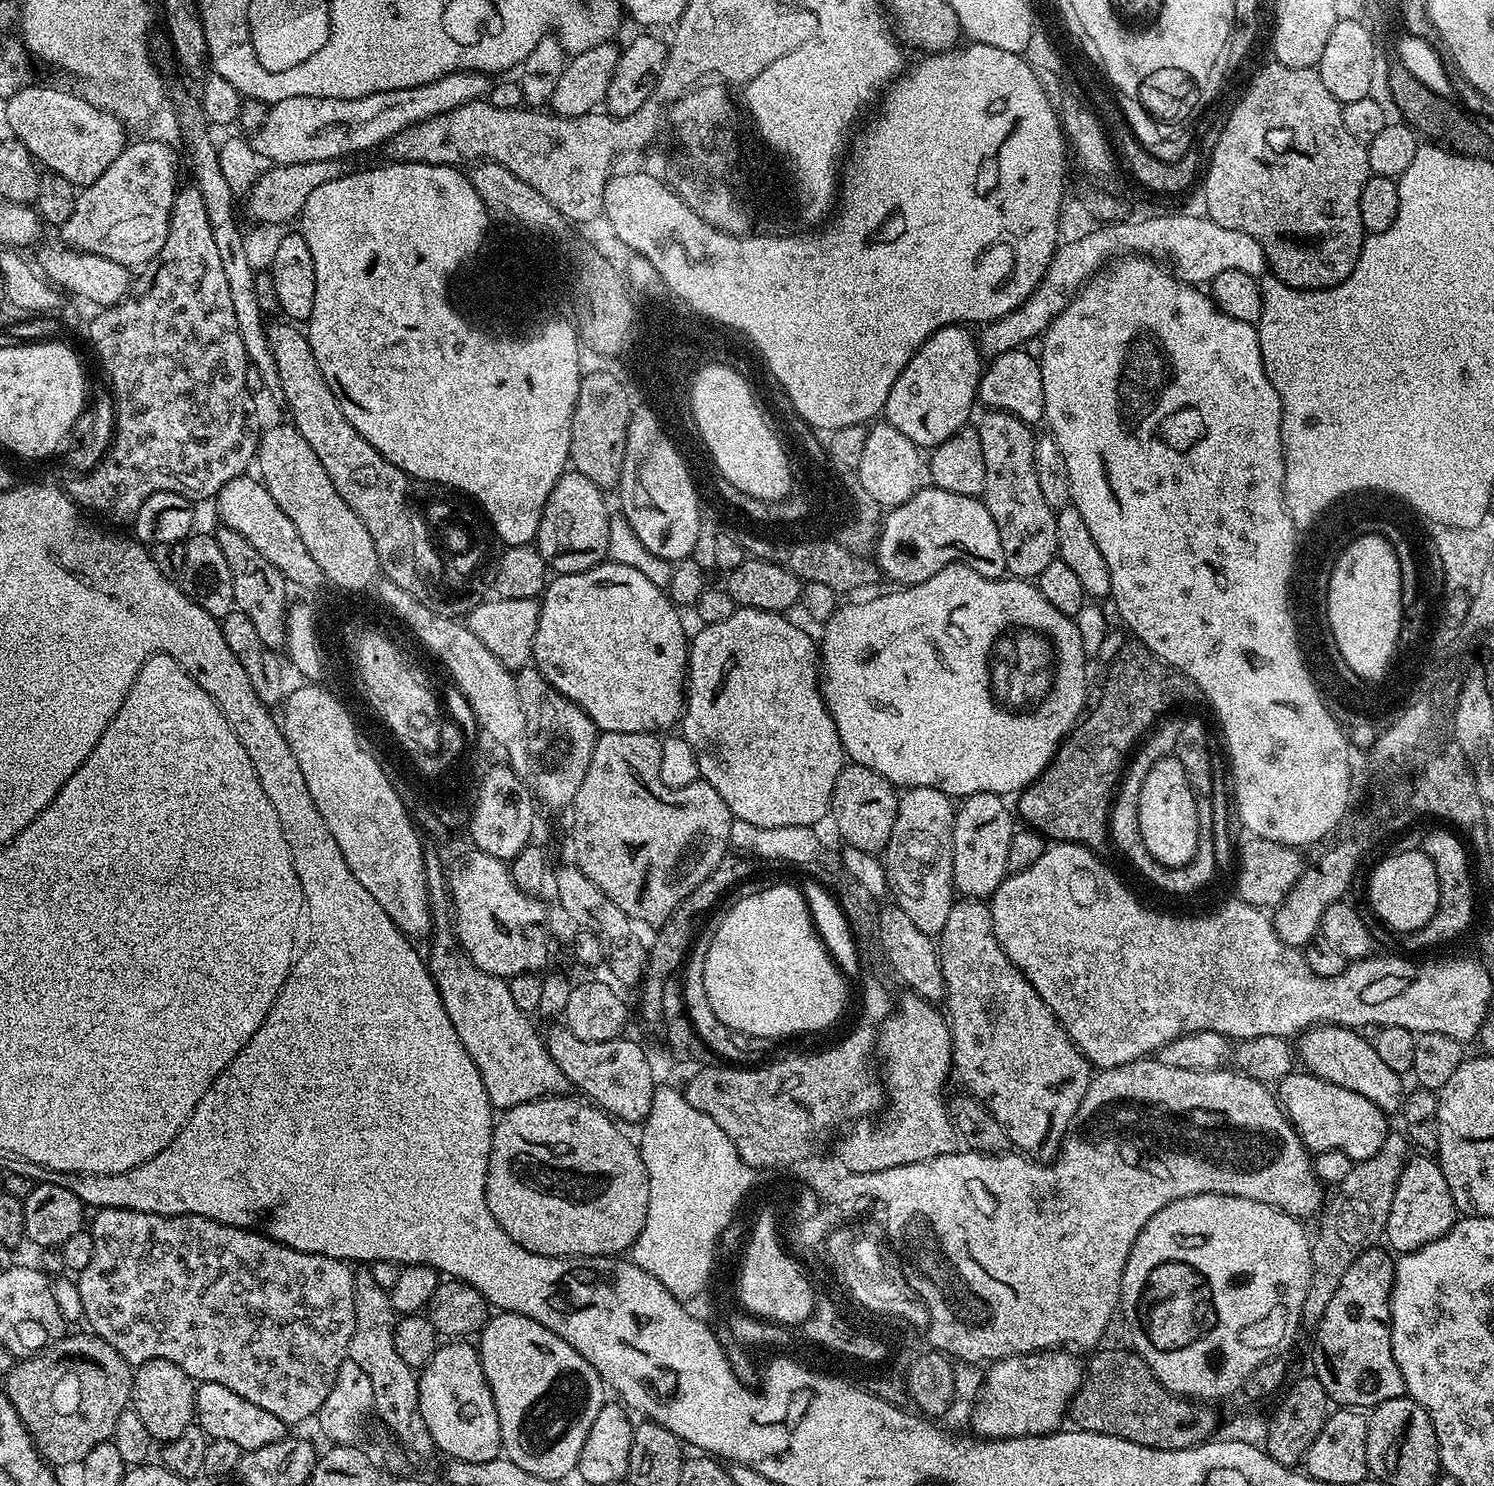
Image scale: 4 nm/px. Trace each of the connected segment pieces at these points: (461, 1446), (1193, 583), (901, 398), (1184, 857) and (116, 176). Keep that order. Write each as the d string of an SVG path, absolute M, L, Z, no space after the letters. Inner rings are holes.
M444 1342L430 1362L419 1369L418 1406L430 1438L452 1460L490 1462L501 1455L498 1410L482 1370L480 1353L468 1342Z
M1124 254L1111 266L1097 272L1077 292L1072 301L1068 303L1066 310L1062 310L1062 314L1058 314L1058 318L1054 318L1054 322L1048 327L1048 331L1042 337L1044 345L1041 346L1040 352L1038 351L1038 359L1040 361L1040 369L1042 370L1042 390L1046 393L1044 420L1046 424L1052 427L1050 435L1053 440L1058 442L1058 450L1062 450L1062 458L1066 458L1066 470L1070 470L1070 486L1072 487L1071 503L1078 510L1078 514L1082 514L1086 527L1090 529L1090 535L1094 538L1094 543L1098 545L1098 550L1102 550L1102 558L1106 558L1106 566L1110 570L1110 586L1112 587L1110 600L1111 603L1116 603L1116 608L1120 611L1121 618L1124 619L1125 626L1123 625L1123 627L1129 633L1134 634L1135 639L1142 641L1158 659L1163 660L1165 664L1172 665L1183 676L1188 676L1191 680L1194 680L1196 685L1200 687L1203 699L1205 701L1208 699L1212 703L1212 708L1216 711L1216 716L1220 719L1221 726L1224 727L1224 740L1228 743L1226 759L1230 765L1230 780L1234 785L1234 812L1238 817L1239 823L1241 820L1249 828L1247 831L1253 836L1261 836L1270 842L1278 842L1291 848L1304 850L1307 849L1307 844L1316 844L1323 836L1330 835L1336 827L1341 827L1342 821L1338 819L1338 814L1334 814L1334 802L1332 802L1332 798L1328 798L1328 780L1326 778L1328 778L1328 759L1333 754L1340 752L1342 741L1340 740L1339 732L1336 732L1335 725L1338 722L1337 718L1329 715L1324 716L1324 708L1320 708L1320 700L1316 700L1316 692L1312 692L1312 684L1308 684L1308 676L1304 676L1304 668L1300 668L1300 656L1296 656L1296 644L1292 644L1292 624L1288 624L1288 608L1284 608L1284 580L1289 579L1289 564L1292 562L1293 553L1292 526L1290 526L1290 523L1288 523L1288 526L1284 526L1284 522L1280 522L1280 516L1282 516L1280 500L1276 500L1276 498L1262 498L1262 494L1258 496L1254 492L1254 488L1246 490L1244 482L1250 482L1250 480L1242 478L1242 464L1244 464L1242 462L1244 460L1244 452L1242 450L1244 448L1252 448L1254 442L1258 442L1258 440L1260 442L1262 440L1272 440L1272 446L1276 450L1276 444L1278 444L1276 438L1282 434L1282 402L1280 401L1278 390L1274 390L1274 386L1264 369L1256 329L1257 325L1238 322L1234 318L1227 316L1223 310L1216 306L1215 300L1212 299L1207 291L1201 290L1199 287L1191 284L1185 284L1183 280L1176 279L1175 276L1165 271L1157 261L1139 254Z
M949 326L927 340L906 362L902 374L890 386L883 419L898 434L910 438L917 448L931 450L969 423L972 407L978 404L982 353L975 335L964 326Z
M1173 755L1152 760L1147 765L1148 773L1141 783L1137 798L1138 826L1146 850L1159 864L1168 868L1181 868L1188 864L1198 850L1198 806L1186 790L1184 764Z
M136 140L125 143L122 154L106 166L106 170L92 184L79 189L74 202L74 214L65 224L59 225L58 232L67 247L78 252L110 258L124 268L136 270L139 264L151 265L166 242L166 234L172 217L174 198L178 191L176 184L176 152L160 140Z

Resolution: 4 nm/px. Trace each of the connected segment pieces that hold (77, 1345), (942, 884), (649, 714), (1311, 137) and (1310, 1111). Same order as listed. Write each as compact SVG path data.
M96 1335L93 1339L68 1340L65 1344L46 1348L32 1357L31 1364L25 1364L22 1359L13 1363L2 1388L8 1393L14 1410L18 1410L18 1418L22 1418L41 1456L49 1464L61 1466L83 1461L94 1446L111 1441L118 1414L125 1412L132 1403L133 1371L133 1365L122 1358L122 1354L118 1354L110 1342Z
M910 788L901 791L899 798L898 814L894 818L894 830L890 830L890 842L882 853L887 891L890 893L891 898L893 896L896 899L893 900L895 907L906 910L907 916L912 919L914 926L918 926L918 930L922 930L930 937L935 937L942 930L942 926L946 926L946 917L950 915L950 910L954 903L954 885L952 882L952 818L954 815L954 800L953 797L947 796L946 793L939 792L933 788Z
M605 562L599 564L598 566L594 566L590 570L586 570L585 572L575 572L574 574L566 574L565 576L557 575L555 578L549 579L542 593L542 599L540 600L540 617L538 618L538 630L534 634L534 646L532 647L532 660L534 661L535 667L540 669L540 673L542 673L544 677L548 679L552 688L557 688L558 691L563 694L563 696L570 698L570 702L574 702L582 710L586 710L586 714L590 719L592 719L592 721L594 721L594 723L596 723L597 729L599 729L600 732L650 732L653 734L660 734L665 730L668 730L663 730L663 728L670 727L675 720L677 723L677 721L681 719L684 711L686 677L688 675L688 646L690 643L690 636L689 633L684 633L684 624L682 621L680 621L680 616L676 612L679 612L677 605L672 603L672 598L668 595L667 591L654 585L653 582L650 582L649 578L646 578L646 576L642 574L641 570L634 570L634 568L631 566Z
M1278 67L1268 68L1268 71L1264 71L1263 75L1259 77L1259 80L1255 80L1255 87L1248 92L1247 100L1244 100L1244 102L1240 104L1240 108L1236 109L1236 114L1232 116L1231 123L1228 123L1226 130L1223 131L1223 140L1219 141L1218 144L1214 146L1207 159L1208 173L1206 173L1205 176L1203 173L1202 184L1204 180L1204 204L1208 207L1208 209L1206 209L1208 219L1218 222L1218 226L1226 226L1230 230L1242 230L1242 234L1250 234L1250 238L1254 238L1258 241L1264 251L1264 258L1267 267L1270 269L1271 275L1277 276L1283 284L1291 288L1333 288L1336 284L1341 284L1341 282L1351 274L1360 257L1360 251L1364 245L1364 238L1366 235L1364 227L1362 226L1362 212L1360 210L1362 186L1366 186L1368 177L1373 175L1373 171L1368 161L1368 150L1366 145L1362 142L1358 142L1358 138L1354 138L1354 134L1350 134L1350 130L1346 130L1346 122L1342 122L1342 106L1336 101L1334 94L1330 94L1330 90L1326 90L1326 86L1323 84L1319 73L1312 75L1312 72L1288 71L1286 68Z
M1293 1070L1280 1080L1278 1099L1300 1141L1312 1154L1338 1150L1353 1162L1364 1160L1378 1151L1390 1131L1389 1117L1370 1098L1362 1098L1362 1094L1346 1090L1346 1086L1334 1086L1334 1082L1326 1082L1310 1072Z

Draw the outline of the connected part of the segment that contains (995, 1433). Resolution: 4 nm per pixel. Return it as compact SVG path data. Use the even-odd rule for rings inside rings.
M1059 1347L1050 1348L1043 1352L1027 1352L1021 1356L1011 1356L1005 1360L995 1361L995 1363L985 1371L984 1384L981 1386L980 1395L977 1397L974 1407L971 1409L970 1413L972 1413L973 1428L971 1431L975 1433L977 1437L985 1440L1005 1440L1006 1438L1018 1438L1019 1436L1048 1436L1051 1432L1061 1431L1063 1424L1060 1423L1062 1423L1063 1420L1066 1420L1066 1417L1069 1415L1070 1405L1074 1398L1074 1394L1078 1390L1078 1386L1084 1381L1085 1365L1082 1363L1082 1360L1080 1364L1079 1358L1071 1356L1071 1354L1076 1355L1071 1351L1065 1350L1063 1347Z

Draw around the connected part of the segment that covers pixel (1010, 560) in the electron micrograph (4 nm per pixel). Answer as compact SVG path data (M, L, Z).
M988 410L985 413L980 424L975 425L978 438L982 442L982 462L986 462L982 499L986 510L990 510L990 518L994 518L994 526L998 526L998 538L1002 538L1002 554L1006 554L1007 575L1012 578L1039 578L1042 570L1046 570L1050 562L1058 559L1058 530L1056 512L1046 506L1046 498L1042 498L1038 490L1038 478L1034 470L1036 440L1034 435L1032 436L1033 429L1008 412Z

